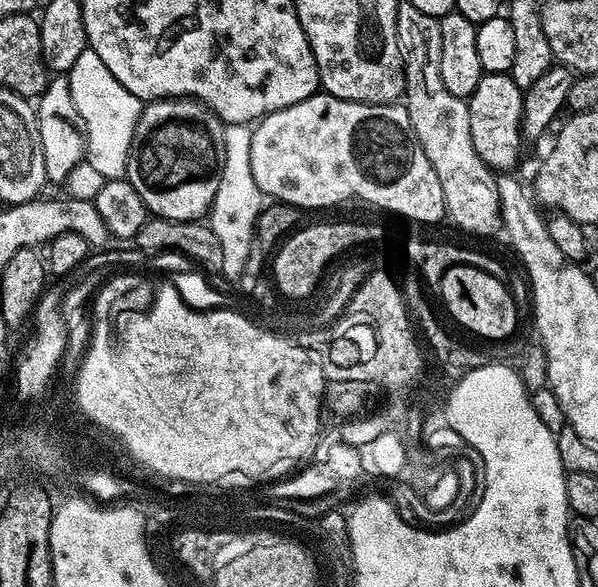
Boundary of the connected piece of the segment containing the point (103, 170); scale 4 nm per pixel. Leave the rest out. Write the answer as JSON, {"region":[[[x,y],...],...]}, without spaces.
{"region":[[[88,47],[79,55],[67,76],[70,81],[71,99],[76,116],[82,123],[86,140],[85,161],[99,171],[107,181],[124,178],[129,155],[123,155],[123,153],[126,153],[125,145],[129,145],[127,141],[133,141],[135,125],[138,123],[143,106],[142,100],[135,97],[133,93],[127,92],[119,81],[114,80],[113,83],[97,83],[93,91],[105,91],[105,95],[97,95],[97,99],[89,99],[93,107],[85,107],[85,103],[81,103],[81,95],[77,95],[77,91],[81,91],[81,79],[113,78],[111,71],[107,69],[107,65],[103,64],[99,55]]]}

